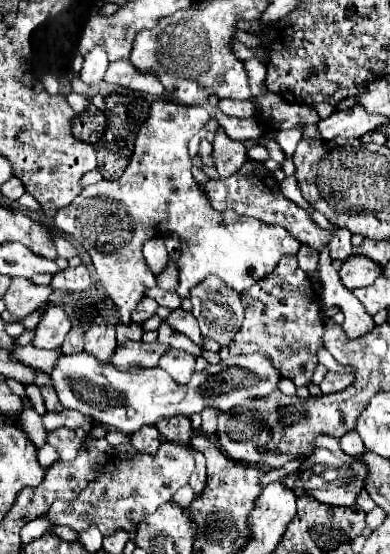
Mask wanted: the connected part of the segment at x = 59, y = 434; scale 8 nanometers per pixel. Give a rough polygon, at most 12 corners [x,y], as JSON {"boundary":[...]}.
{"boundary":[[69,428],[51,430],[47,442],[61,460],[75,460],[83,440]]}

